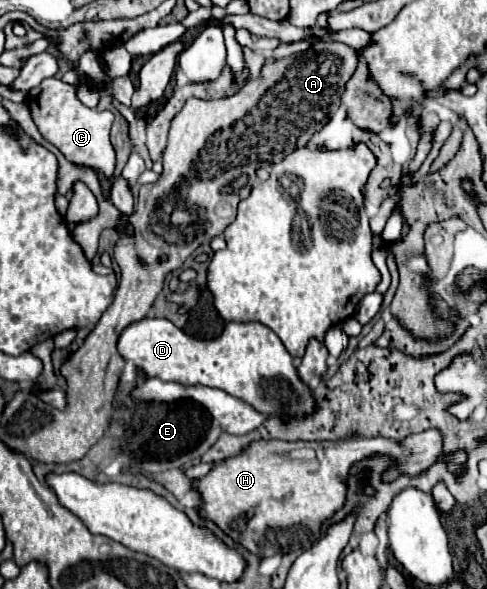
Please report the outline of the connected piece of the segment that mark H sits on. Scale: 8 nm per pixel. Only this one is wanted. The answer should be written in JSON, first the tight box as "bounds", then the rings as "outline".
{"bounds":[195,429,467,559],"outline":[[[435,429],[407,435],[403,441],[387,437],[329,441],[329,457],[321,451],[319,443],[255,441],[241,455],[225,459],[225,465],[215,465],[205,477],[195,481],[195,489],[203,499],[199,513],[215,521],[235,543],[241,543],[263,559],[281,551],[305,551],[321,539],[323,525],[345,505],[345,479],[349,477],[353,463],[373,455],[391,457],[393,463],[383,475],[383,481],[387,483],[401,475],[417,477],[439,457],[445,457],[445,467],[459,479],[465,473],[467,463],[465,451],[455,451],[451,455],[443,453],[443,435]]]}

